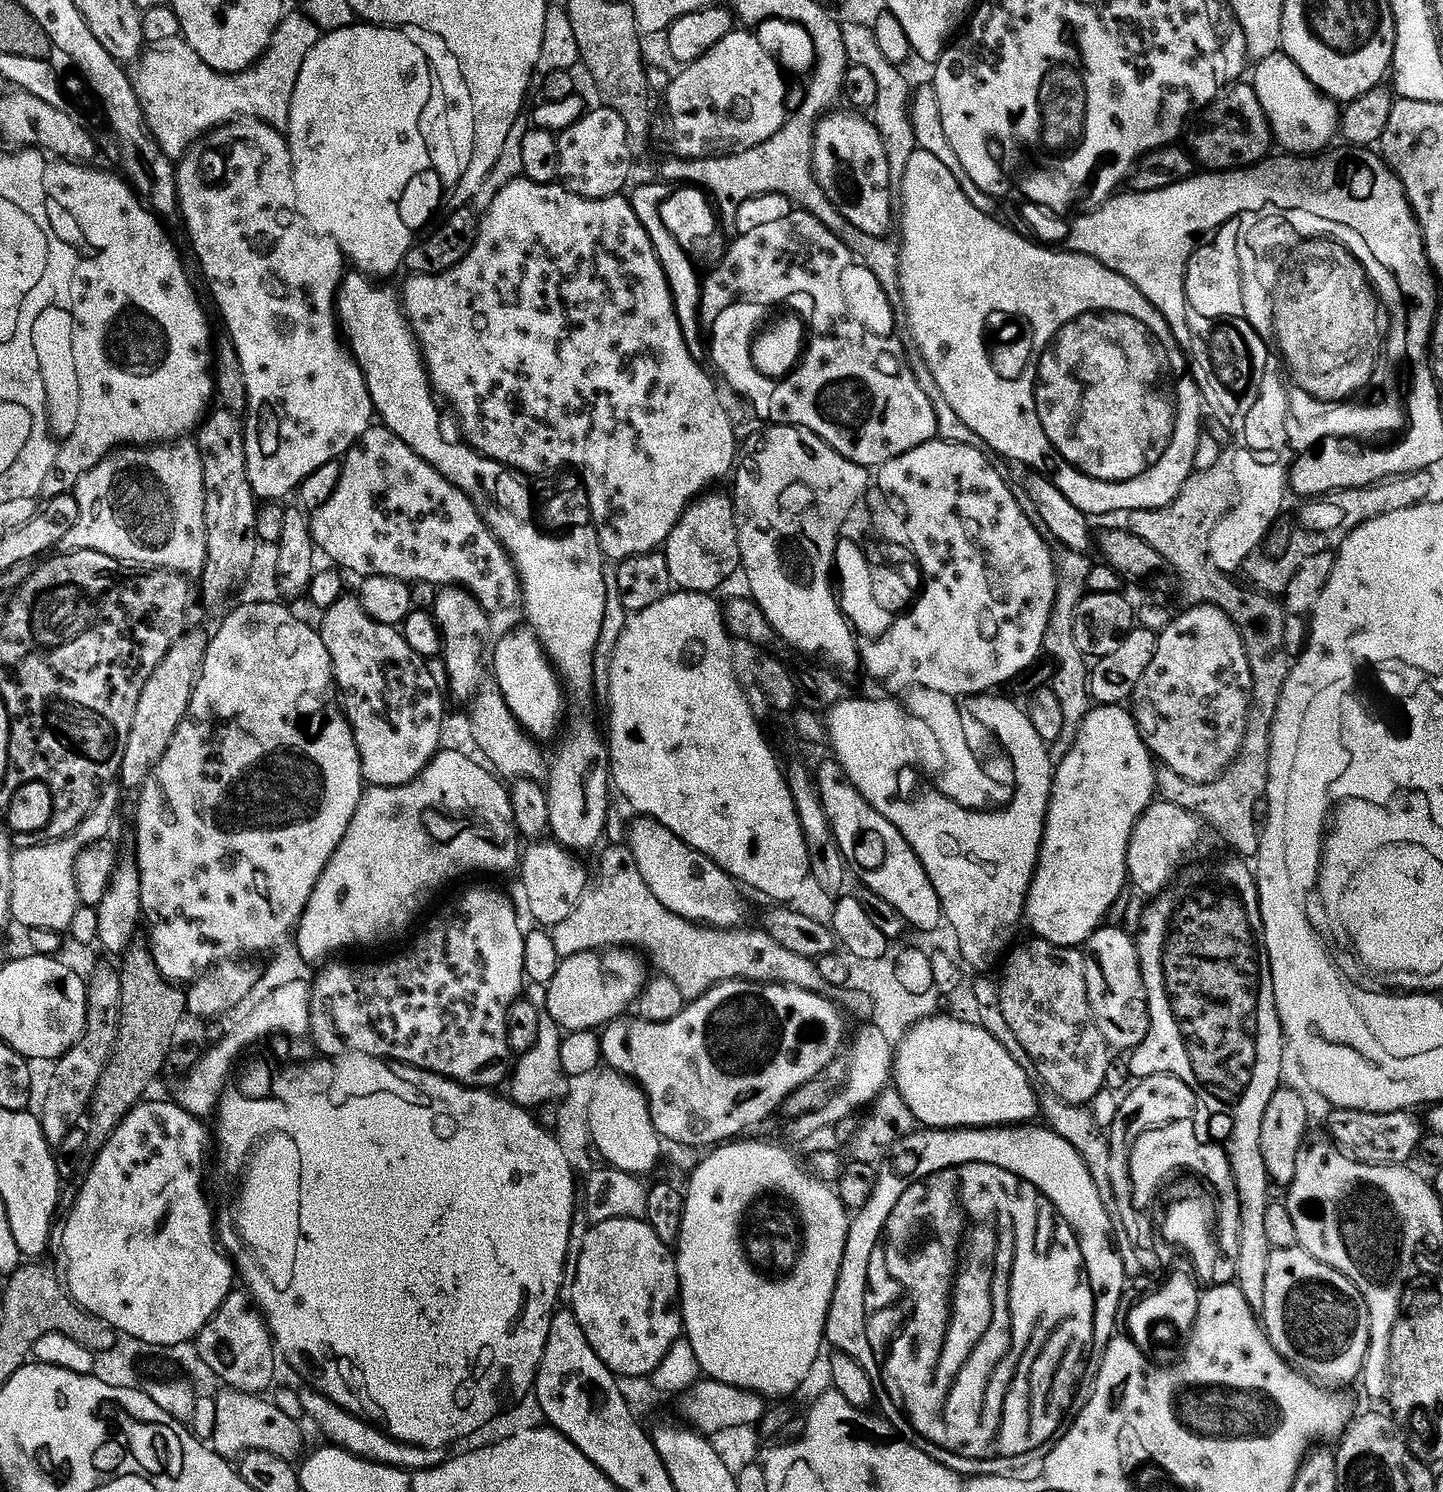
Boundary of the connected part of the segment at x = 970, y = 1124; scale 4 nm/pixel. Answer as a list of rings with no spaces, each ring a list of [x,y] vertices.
[[[937,1014],[918,1021],[894,1052],[894,1084],[917,1121],[928,1130],[1024,1126],[1035,1121],[1032,1119],[1038,1116],[1038,1096],[1036,1100],[1030,1072],[1028,1077],[1027,1070],[1008,1053],[1007,1046],[986,1029],[979,1028],[979,1023],[968,1023],[952,1014],[944,1015]]]

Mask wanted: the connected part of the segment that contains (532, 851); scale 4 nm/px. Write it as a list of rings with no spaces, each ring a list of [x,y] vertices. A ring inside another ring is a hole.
[[[532,842],[527,845],[518,876],[524,879],[524,896],[528,899],[528,908],[532,911],[533,918],[540,923],[537,925],[555,926],[564,921],[572,909],[581,903],[580,895],[584,892],[584,868],[563,844],[542,843]]]

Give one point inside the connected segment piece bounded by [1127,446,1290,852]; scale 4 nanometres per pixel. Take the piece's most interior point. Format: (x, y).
(1219, 513)

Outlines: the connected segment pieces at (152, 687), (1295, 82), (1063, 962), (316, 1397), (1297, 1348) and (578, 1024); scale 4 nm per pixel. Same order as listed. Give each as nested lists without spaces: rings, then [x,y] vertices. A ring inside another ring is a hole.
[[[193,630],[185,631],[178,642],[171,647],[139,696],[134,722],[131,723],[130,738],[127,739],[127,748],[124,751],[124,755],[128,757],[128,760],[123,760],[126,773],[120,776],[120,780],[130,782],[130,790],[141,787],[142,782],[153,775],[164,757],[173,734],[188,714],[193,690],[196,688],[202,666],[205,664],[210,639],[207,631],[204,633]]]
[[[1283,51],[1270,54],[1255,67],[1256,73],[1250,77],[1250,83],[1258,94],[1258,102],[1262,102],[1262,110],[1272,128],[1273,141],[1279,147],[1281,144],[1288,154],[1323,153],[1331,145],[1328,143],[1338,136],[1342,112],[1337,101],[1323,96],[1314,82],[1310,82],[1310,78],[1306,78],[1306,74],[1302,74],[1302,70],[1298,70]]]
[[[1039,938],[1033,941],[1033,944],[1024,944],[1021,948],[1013,947],[1007,957],[1008,973],[1000,988],[1000,1012],[1004,1015],[1013,1038],[1020,1043],[1021,1050],[1036,1063],[1035,1075],[1044,1079],[1047,1091],[1067,1104],[1091,1105],[1091,1100],[1103,1090],[1104,1083],[1108,1080],[1108,1067],[1112,1060],[1108,1057],[1110,1049],[1106,1038],[1102,1038],[1102,1030],[1098,1030],[1090,1006],[1085,953],[1080,948],[1054,946]]]
[[[304,1386],[300,1392],[300,1404],[304,1412],[320,1427],[320,1432],[325,1436],[329,1445],[346,1450],[363,1460],[369,1460],[375,1464],[385,1464],[391,1468],[403,1468],[409,1472],[421,1472],[427,1468],[438,1468],[446,1459],[446,1452],[443,1448],[421,1448],[418,1444],[403,1444],[396,1440],[374,1424],[367,1420],[358,1418],[342,1406],[330,1402],[330,1398],[323,1396],[320,1391],[311,1386]]]
[[[1302,1247],[1274,1248],[1266,1262],[1262,1311],[1262,1323],[1268,1341],[1272,1343],[1277,1354],[1297,1372],[1321,1386],[1336,1386],[1332,1384],[1348,1384],[1351,1380],[1360,1380],[1366,1350],[1370,1346],[1370,1322],[1366,1302],[1358,1286],[1354,1286],[1354,1282],[1350,1282],[1346,1274],[1338,1274],[1334,1266],[1318,1262],[1314,1254]]]
[[[613,946],[607,950],[566,956],[559,961],[557,973],[554,974],[552,983],[547,985],[546,992],[548,992],[548,1012],[565,1028],[565,1033],[603,1029],[613,1020],[621,1019],[627,1013],[624,1011],[639,1001],[650,976],[644,969],[644,960],[639,954],[641,954],[639,951],[629,950],[624,946]]]

